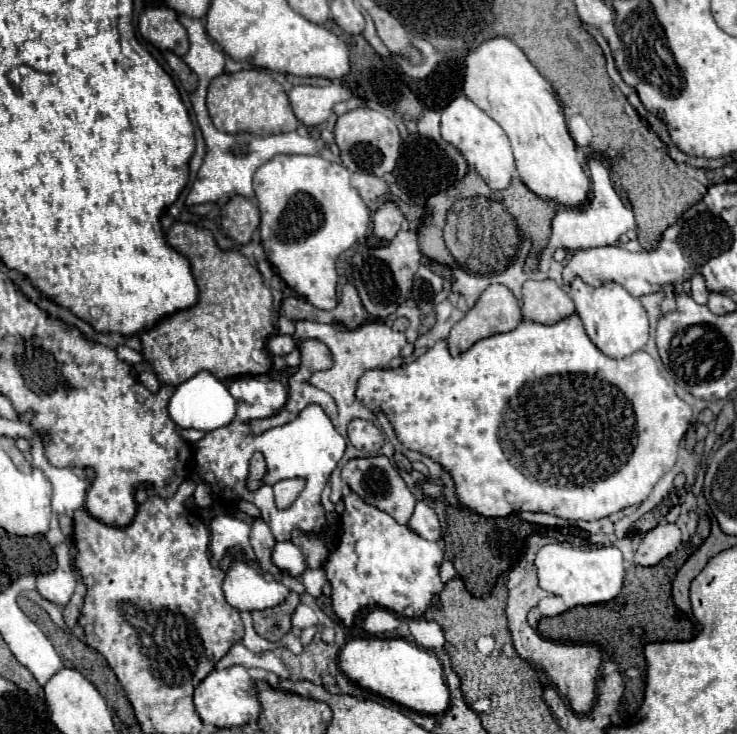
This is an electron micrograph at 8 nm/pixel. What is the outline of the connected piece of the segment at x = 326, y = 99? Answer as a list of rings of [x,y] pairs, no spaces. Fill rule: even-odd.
[[[332,81],[330,85],[324,85],[324,87],[298,85],[298,87],[292,87],[288,93],[288,99],[296,117],[308,127],[324,123],[330,117],[332,107],[350,97],[352,97],[352,91],[348,89],[348,85],[340,81]]]

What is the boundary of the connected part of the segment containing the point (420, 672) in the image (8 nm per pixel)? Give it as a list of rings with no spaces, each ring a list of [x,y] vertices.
[[[351,638],[340,651],[340,669],[360,687],[380,693],[418,713],[440,715],[448,707],[448,689],[438,657],[406,639]]]

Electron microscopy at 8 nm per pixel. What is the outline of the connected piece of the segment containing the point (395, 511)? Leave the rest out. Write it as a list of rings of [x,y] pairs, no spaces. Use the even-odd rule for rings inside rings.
[[[378,455],[378,457],[364,457],[364,459],[352,459],[344,465],[342,469],[342,479],[348,483],[348,487],[358,493],[366,503],[386,511],[388,515],[392,515],[398,523],[406,525],[414,505],[416,505],[416,497],[410,493],[410,489],[406,487],[406,483],[402,481],[402,477],[398,475],[398,471],[394,469],[394,465],[388,461],[388,457]]]

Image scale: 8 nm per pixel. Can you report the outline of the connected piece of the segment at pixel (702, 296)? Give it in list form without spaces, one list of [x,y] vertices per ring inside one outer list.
[[[694,275],[694,277],[692,277],[692,299],[694,299],[698,305],[706,305],[708,295],[710,295],[710,291],[706,289],[702,275]]]

